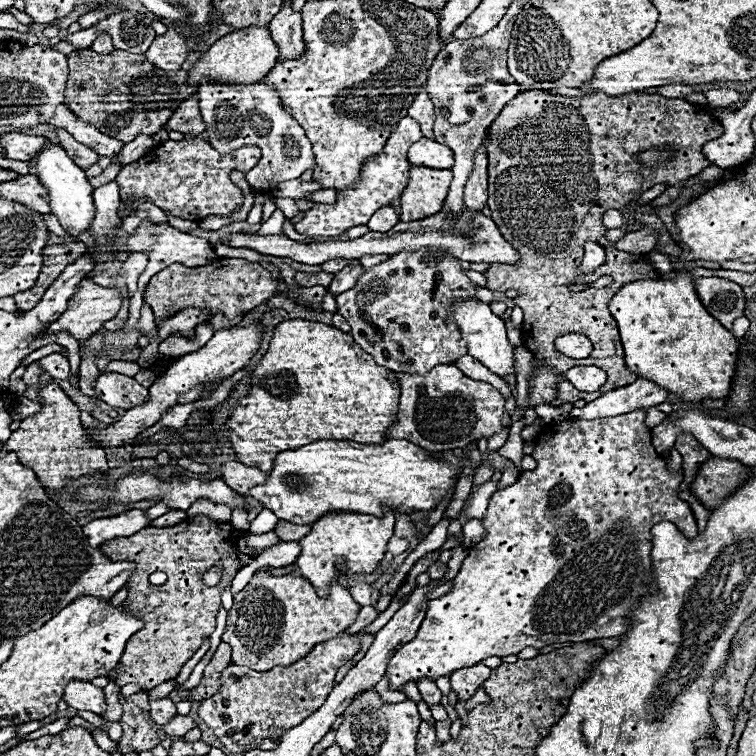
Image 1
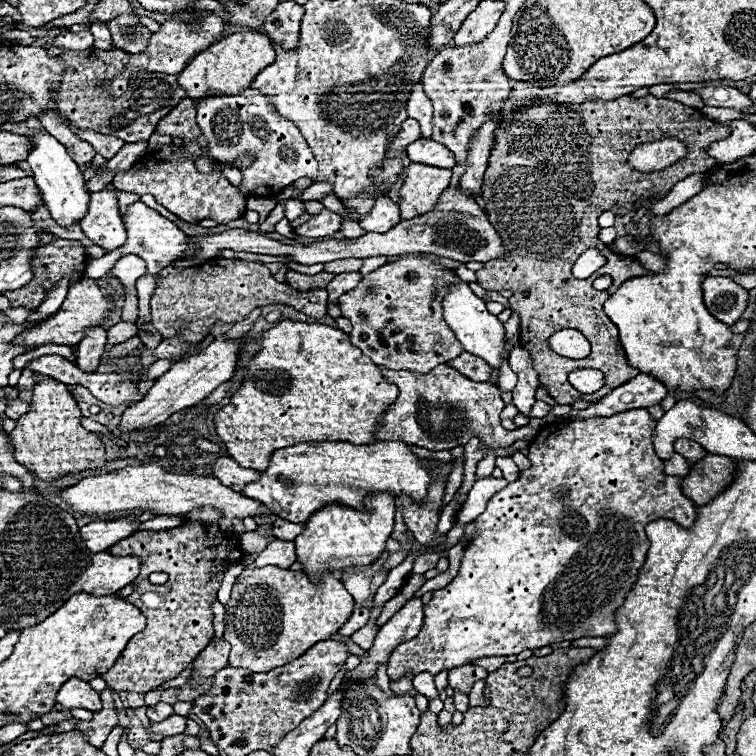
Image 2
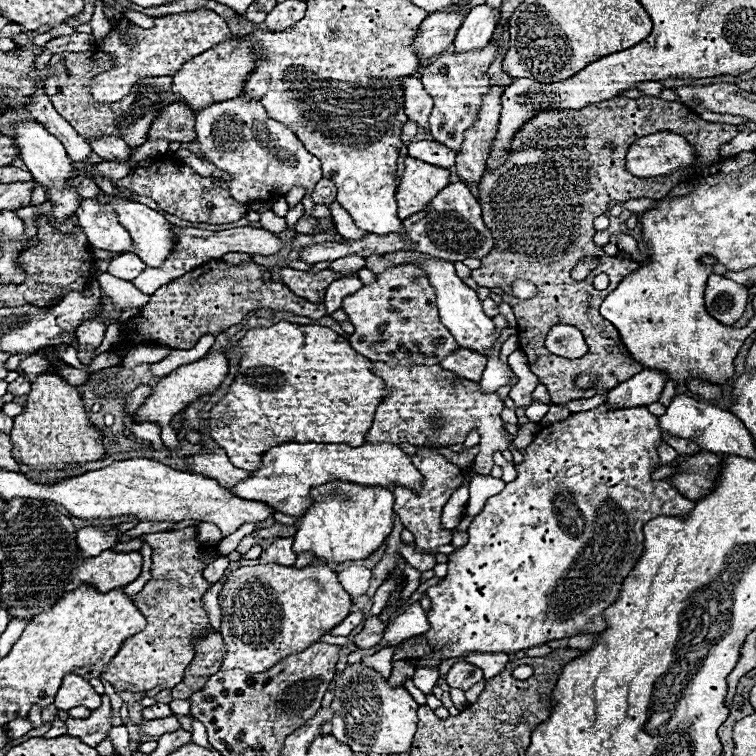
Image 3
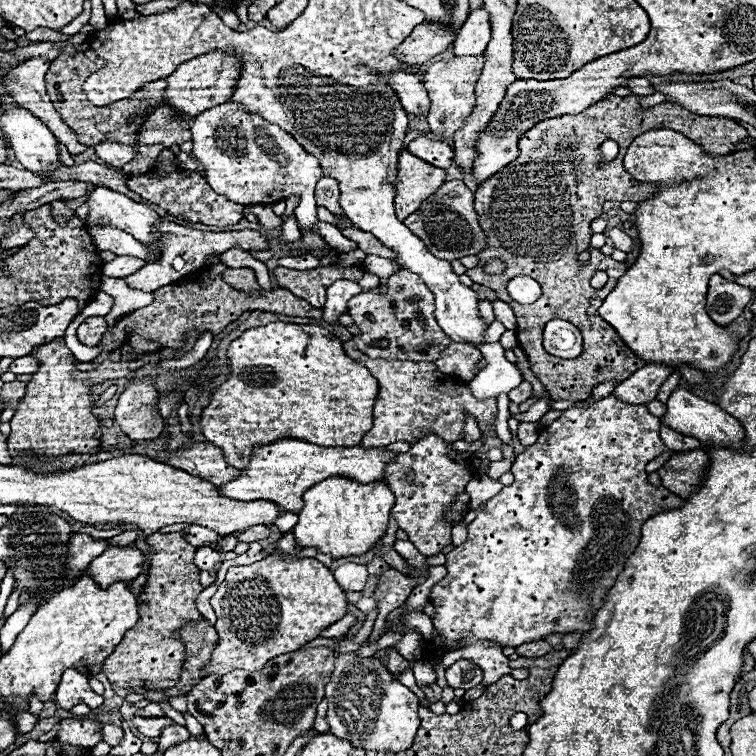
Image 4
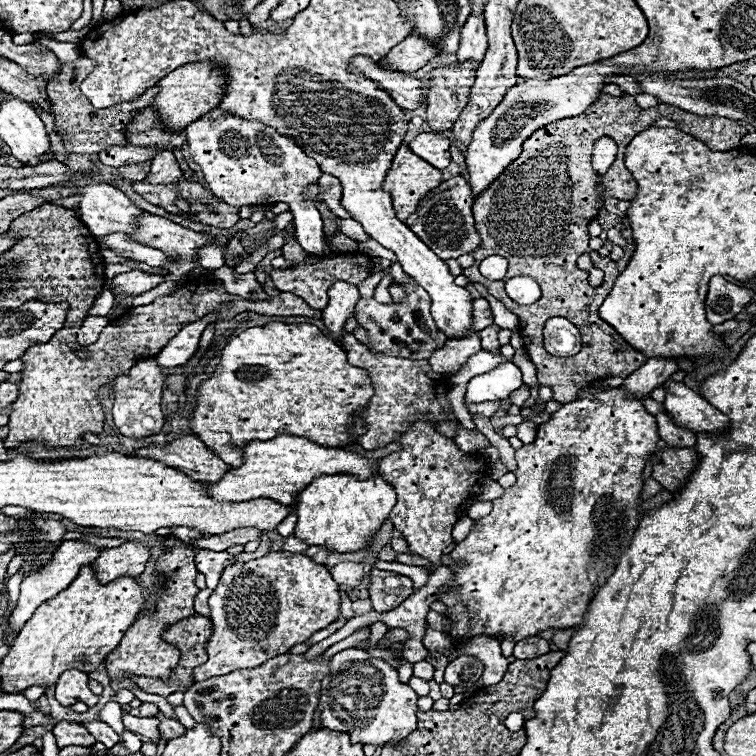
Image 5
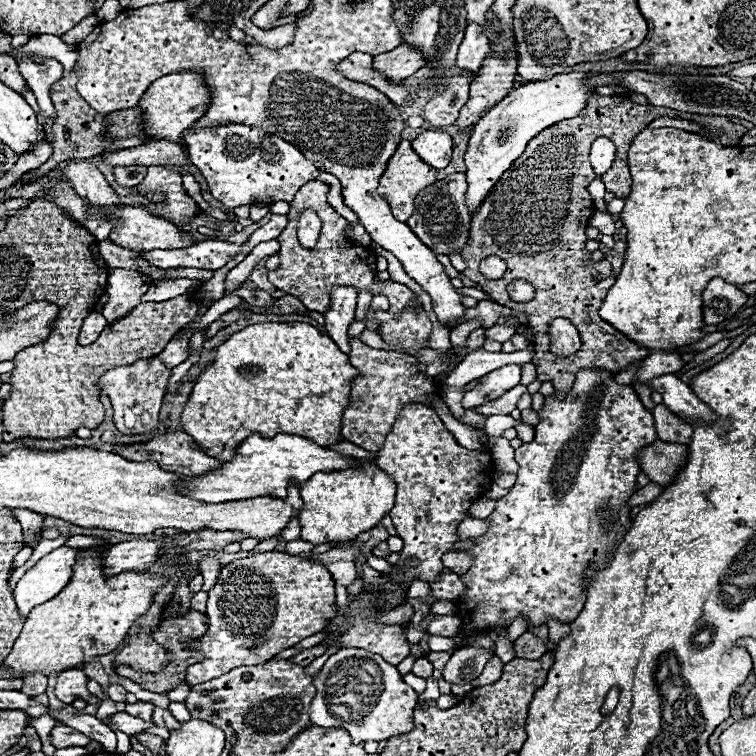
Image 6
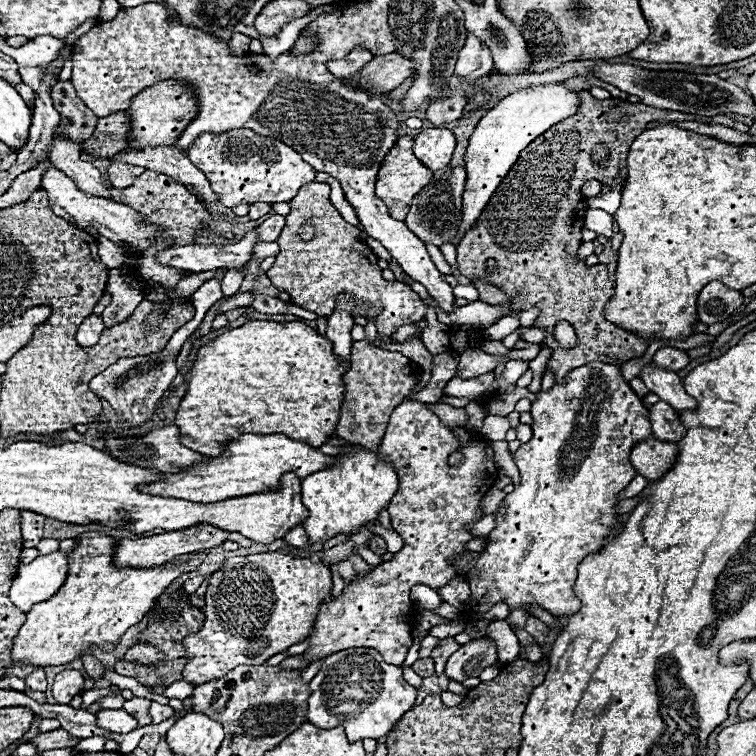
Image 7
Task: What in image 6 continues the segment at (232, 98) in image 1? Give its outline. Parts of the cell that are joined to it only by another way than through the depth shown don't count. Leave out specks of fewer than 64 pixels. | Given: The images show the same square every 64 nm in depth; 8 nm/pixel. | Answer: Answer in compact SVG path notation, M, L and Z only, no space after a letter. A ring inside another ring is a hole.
M220 124L188 128L182 136L192 164L208 180L210 194L226 208L274 202L292 204L302 184L320 176L320 170L298 148L258 126ZM302 210L298 218L298 240L302 246L312 248L320 238L320 218L314 210Z

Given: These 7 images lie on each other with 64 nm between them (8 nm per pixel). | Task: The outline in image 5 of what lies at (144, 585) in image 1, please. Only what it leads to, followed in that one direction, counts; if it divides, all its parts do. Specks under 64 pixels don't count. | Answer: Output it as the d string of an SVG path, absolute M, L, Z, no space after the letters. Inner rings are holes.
M158 536L160 542L168 548L158 560L156 560L156 574L164 576L166 580L158 582L156 586L156 602L152 610L144 610L138 620L132 624L132 628L126 630L122 642L110 656L106 658L106 670L110 680L126 680L132 676L148 676L148 678L168 678L174 668L178 666L180 654L174 644L168 644L162 640L162 632L166 632L174 622L180 622L184 618L192 618L196 612L192 608L194 596L200 592L196 588L194 580L198 576L198 570L194 566L194 550L192 546L184 544L176 536Z

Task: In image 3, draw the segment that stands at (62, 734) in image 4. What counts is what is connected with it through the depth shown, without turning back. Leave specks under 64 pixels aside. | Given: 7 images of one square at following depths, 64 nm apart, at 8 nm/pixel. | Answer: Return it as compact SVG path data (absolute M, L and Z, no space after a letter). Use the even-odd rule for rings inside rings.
M104 694L102 696L102 706L96 708L90 718L80 720L80 718L68 718L66 720L68 734L80 738L84 744L96 748L110 732L112 728L112 708L110 708L110 698Z

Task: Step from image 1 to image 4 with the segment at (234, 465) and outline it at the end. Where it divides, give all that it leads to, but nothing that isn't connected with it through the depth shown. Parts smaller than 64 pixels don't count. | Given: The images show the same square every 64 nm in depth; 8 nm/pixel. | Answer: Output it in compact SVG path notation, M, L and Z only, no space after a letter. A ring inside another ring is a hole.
M194 442L188 448L180 448L176 456L170 458L170 466L176 466L188 474L202 476L204 480L210 480L214 486L222 486L234 478L238 478L240 470L230 466L224 460L222 448L210 444L210 442Z

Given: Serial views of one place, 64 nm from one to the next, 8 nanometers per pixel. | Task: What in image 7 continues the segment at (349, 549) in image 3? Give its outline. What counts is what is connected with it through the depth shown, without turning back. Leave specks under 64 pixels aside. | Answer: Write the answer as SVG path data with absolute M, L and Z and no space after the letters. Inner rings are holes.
M352 444L350 452L340 454L334 466L314 472L302 480L302 502L310 512L310 516L302 520L308 540L312 544L326 542L336 534L354 534L366 528L370 522L378 520L380 510L390 506L396 488L398 476L390 464L380 460L376 452L362 450Z

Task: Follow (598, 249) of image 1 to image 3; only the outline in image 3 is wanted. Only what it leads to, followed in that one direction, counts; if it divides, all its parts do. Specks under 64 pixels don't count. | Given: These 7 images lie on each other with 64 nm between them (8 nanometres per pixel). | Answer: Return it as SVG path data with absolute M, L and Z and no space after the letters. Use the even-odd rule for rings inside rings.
M584 256L584 258L574 266L574 270L572 270L572 278L574 278L574 280L584 280L596 266L598 266L596 258L592 258L592 256Z

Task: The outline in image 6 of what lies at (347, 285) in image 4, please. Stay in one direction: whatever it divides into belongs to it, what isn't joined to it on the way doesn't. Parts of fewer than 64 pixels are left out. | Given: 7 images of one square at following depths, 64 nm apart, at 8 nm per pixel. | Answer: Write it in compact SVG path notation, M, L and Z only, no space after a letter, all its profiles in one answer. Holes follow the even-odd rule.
M336 286L330 292L330 308L324 314L326 320L326 332L328 336L338 344L338 348L348 354L350 344L348 344L348 326L354 320L354 310L356 310L356 298L358 292L356 288L350 286Z

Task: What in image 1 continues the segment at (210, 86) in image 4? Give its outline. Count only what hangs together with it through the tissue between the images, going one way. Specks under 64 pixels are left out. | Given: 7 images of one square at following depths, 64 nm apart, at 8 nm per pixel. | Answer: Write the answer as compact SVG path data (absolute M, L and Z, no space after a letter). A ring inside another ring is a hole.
M248 26L248 28L222 36L208 52L204 52L200 60L194 64L194 68L190 70L188 80L194 86L200 86L206 80L252 84L254 80L262 80L266 72L270 72L278 60L280 60L278 44L272 40L270 30L266 26Z

